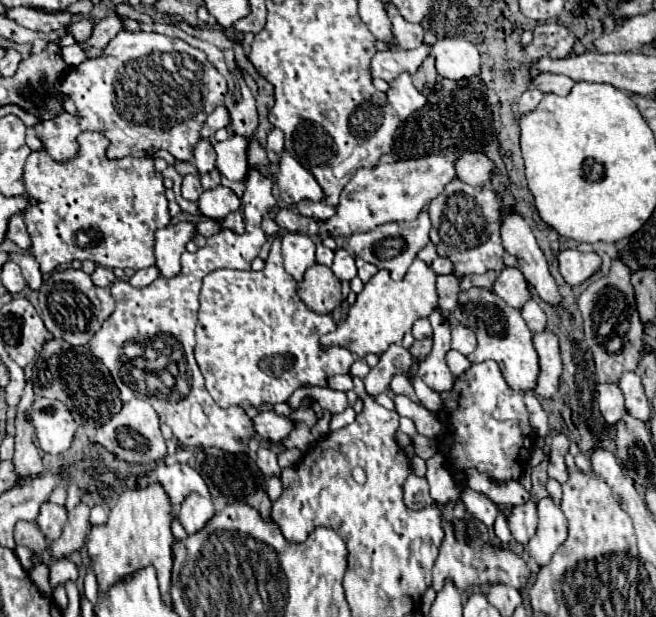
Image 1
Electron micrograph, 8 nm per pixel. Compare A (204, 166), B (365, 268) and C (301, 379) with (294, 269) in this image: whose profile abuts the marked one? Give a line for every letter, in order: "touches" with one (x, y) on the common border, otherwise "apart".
A: apart
B: apart
C: touches (283, 261)

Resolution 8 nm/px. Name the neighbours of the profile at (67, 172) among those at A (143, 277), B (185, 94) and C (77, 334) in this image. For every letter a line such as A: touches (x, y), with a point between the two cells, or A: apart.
A: touches (144, 268)
B: touches (77, 148)
C: touches (53, 270)

